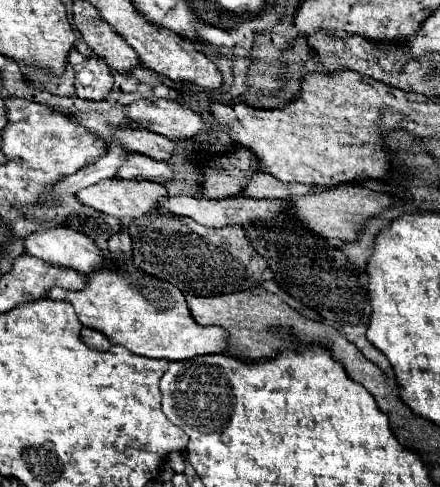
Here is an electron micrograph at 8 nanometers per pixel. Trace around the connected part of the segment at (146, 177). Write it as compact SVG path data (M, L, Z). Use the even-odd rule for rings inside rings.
M131 153L127 163L119 169L119 179L129 179L129 181L155 181L165 185L173 177L175 173L167 163L153 161L151 157L139 153Z

